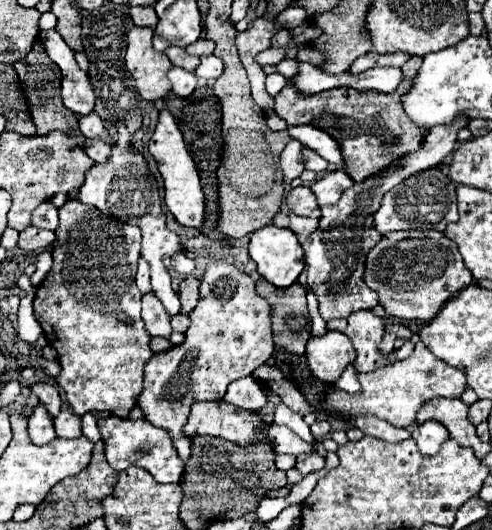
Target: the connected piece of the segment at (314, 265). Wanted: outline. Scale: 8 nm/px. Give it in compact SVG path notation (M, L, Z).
M458 118L452 126L436 126L434 130L424 134L422 146L414 150L414 154L406 154L406 158L398 158L390 170L382 170L382 174L374 174L374 178L366 178L366 182L356 182L350 190L346 190L338 204L320 208L320 224L314 234L308 236L308 242L302 246L306 256L308 270L308 288L314 290L320 302L320 314L326 322L334 318L348 318L358 310L372 310L378 304L378 294L362 282L366 254L374 244L382 240L378 230L374 230L374 212L378 210L382 196L398 186L408 176L426 170L430 166L440 164L456 144L456 134L462 126L466 126L466 118Z

